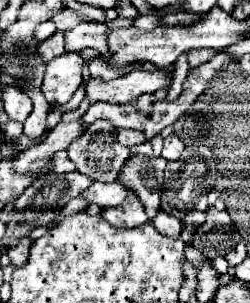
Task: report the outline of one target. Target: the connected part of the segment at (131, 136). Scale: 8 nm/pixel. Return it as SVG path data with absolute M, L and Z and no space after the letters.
M132 128L118 130L118 142L124 146L134 146L134 144L140 144L144 140L146 138L144 138L144 134L140 134L140 130L132 130Z

